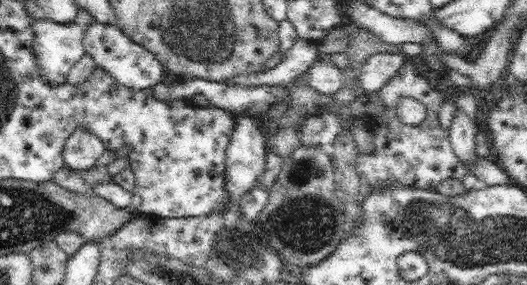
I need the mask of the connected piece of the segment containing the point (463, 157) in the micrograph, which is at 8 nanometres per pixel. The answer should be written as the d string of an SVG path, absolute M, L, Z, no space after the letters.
M458 105L448 132L456 156L465 165L471 165L473 161L477 161L479 158L476 152L476 135L479 133L477 125L475 120L471 119Z

